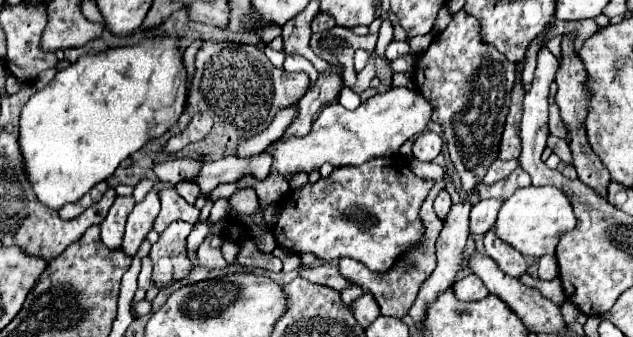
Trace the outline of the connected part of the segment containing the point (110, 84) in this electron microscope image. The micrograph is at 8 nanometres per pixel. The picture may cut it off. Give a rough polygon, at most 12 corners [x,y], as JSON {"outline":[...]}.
{"outline":[[178,36],[80,56],[20,114],[52,210],[184,112]]}

